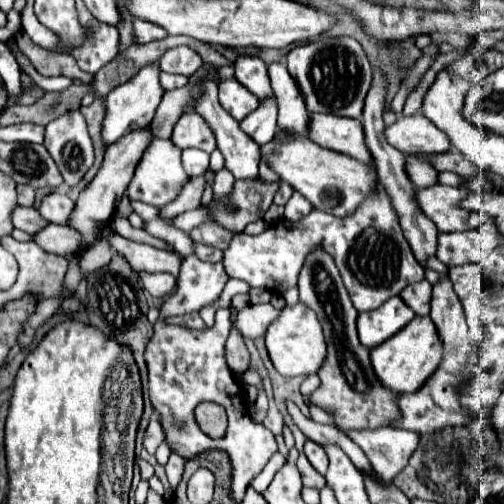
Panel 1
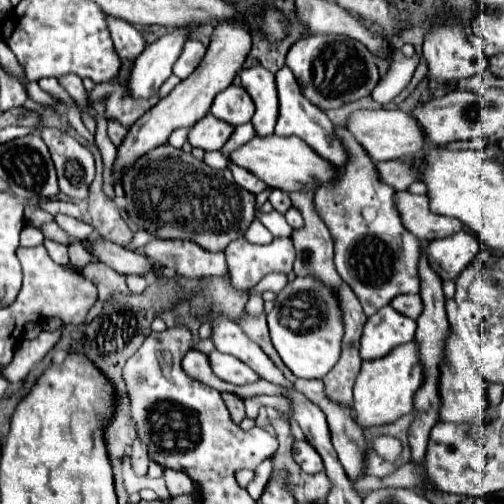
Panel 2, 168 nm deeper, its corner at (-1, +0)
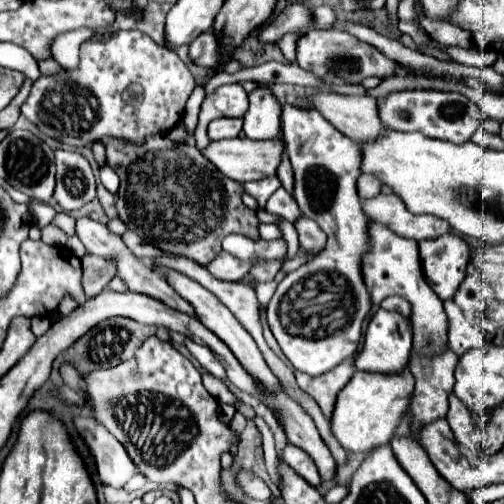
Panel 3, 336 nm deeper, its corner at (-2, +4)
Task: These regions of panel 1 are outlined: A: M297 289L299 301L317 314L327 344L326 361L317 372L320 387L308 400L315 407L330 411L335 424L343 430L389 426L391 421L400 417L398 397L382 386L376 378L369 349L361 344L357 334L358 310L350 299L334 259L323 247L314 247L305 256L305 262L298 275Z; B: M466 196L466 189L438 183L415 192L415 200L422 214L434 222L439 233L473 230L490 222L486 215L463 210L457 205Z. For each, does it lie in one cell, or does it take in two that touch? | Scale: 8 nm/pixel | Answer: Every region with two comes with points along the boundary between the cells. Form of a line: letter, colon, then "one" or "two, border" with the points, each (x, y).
A: one
B: one

